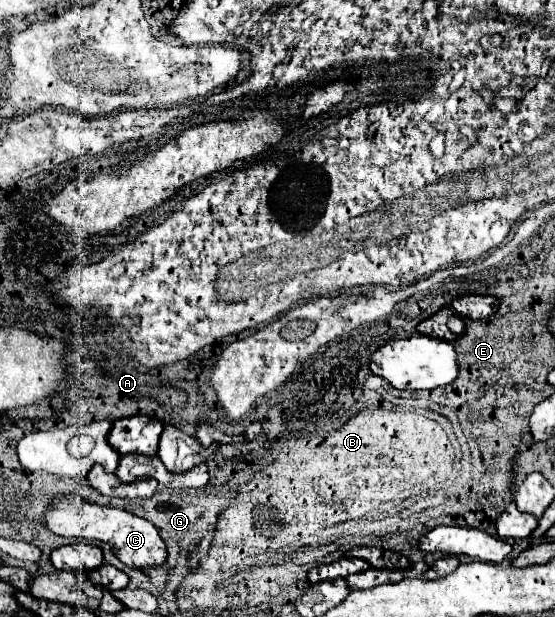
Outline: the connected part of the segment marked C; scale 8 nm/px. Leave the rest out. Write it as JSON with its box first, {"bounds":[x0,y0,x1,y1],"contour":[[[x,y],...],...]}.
{"bounds":[45,497,167,569],"contour":[[[57,497],[53,507],[47,511],[45,523],[53,533],[63,537],[99,539],[109,543],[113,553],[119,557],[119,561],[135,569],[149,569],[149,567],[163,565],[167,561],[167,547],[163,539],[159,537],[157,529],[153,527],[153,523],[123,509],[99,507],[79,497]]]}

